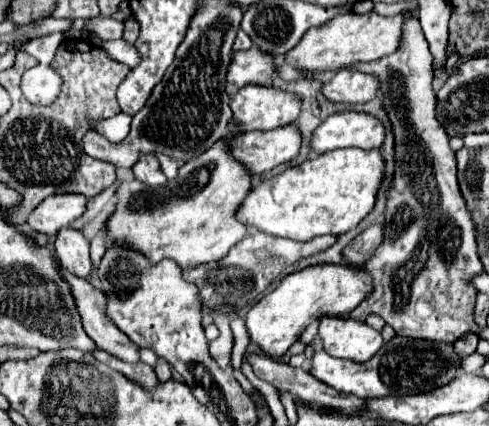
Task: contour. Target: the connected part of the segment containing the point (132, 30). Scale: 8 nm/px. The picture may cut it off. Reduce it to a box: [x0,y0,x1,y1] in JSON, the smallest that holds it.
[123,16,139,42]

